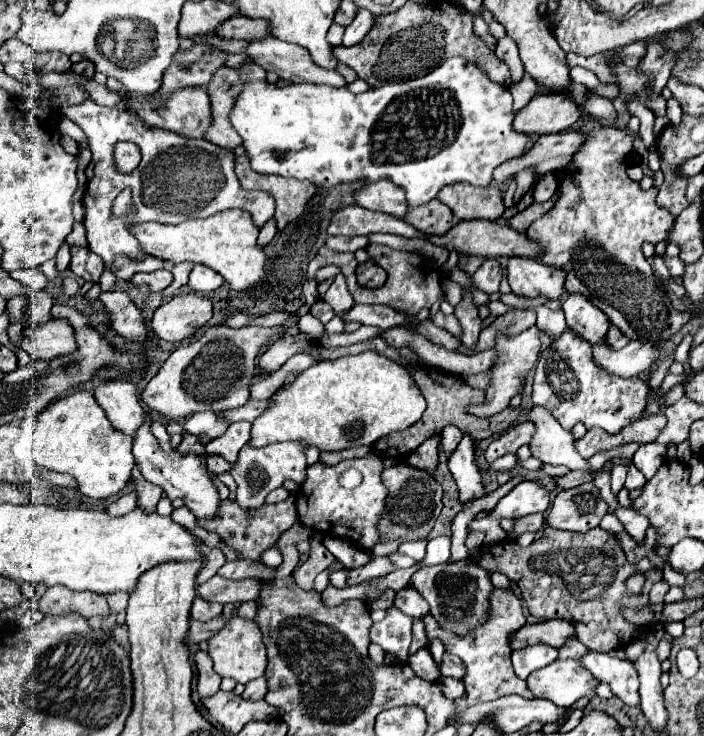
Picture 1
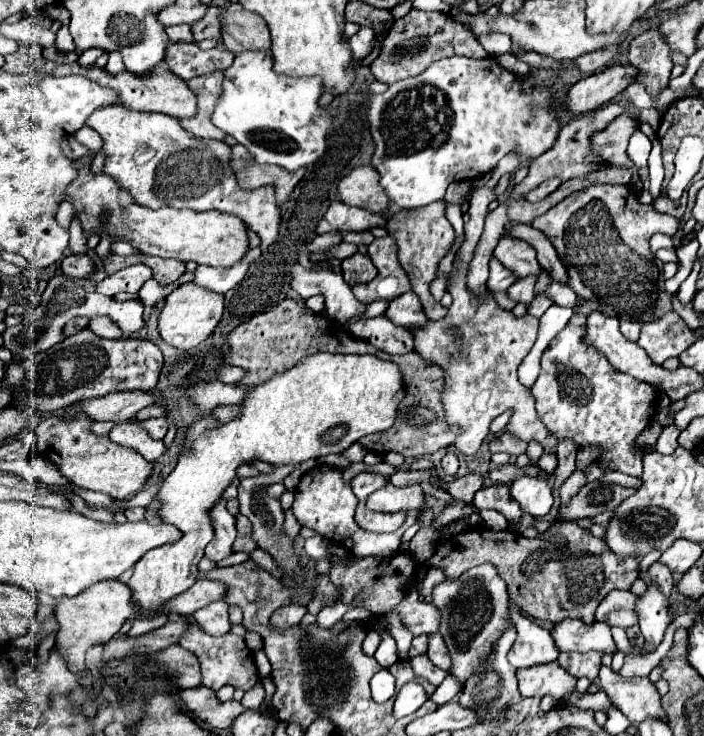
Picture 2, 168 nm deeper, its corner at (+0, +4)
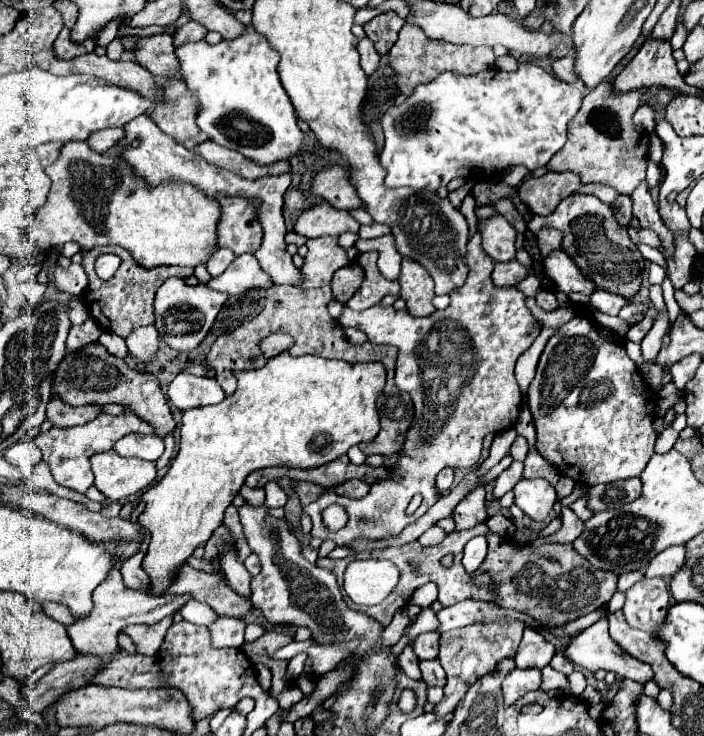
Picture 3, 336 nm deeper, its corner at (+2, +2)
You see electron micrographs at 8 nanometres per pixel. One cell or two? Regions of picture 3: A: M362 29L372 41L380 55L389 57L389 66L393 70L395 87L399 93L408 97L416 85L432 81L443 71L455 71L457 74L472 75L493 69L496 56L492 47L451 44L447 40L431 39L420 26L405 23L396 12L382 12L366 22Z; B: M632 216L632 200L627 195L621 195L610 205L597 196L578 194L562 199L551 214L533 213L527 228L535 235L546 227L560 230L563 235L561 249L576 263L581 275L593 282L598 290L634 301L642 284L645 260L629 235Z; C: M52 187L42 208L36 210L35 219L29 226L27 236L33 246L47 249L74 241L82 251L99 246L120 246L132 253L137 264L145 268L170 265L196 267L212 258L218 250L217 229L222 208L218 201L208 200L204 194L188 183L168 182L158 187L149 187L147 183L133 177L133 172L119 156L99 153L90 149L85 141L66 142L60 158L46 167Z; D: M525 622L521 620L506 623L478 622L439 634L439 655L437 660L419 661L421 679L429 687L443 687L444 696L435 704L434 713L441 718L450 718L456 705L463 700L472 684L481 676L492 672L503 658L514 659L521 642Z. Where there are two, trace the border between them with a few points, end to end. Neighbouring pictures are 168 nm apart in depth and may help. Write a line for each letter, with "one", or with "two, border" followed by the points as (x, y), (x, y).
A: two, border (405, 23), (398, 30), (395, 41), (386, 52), (387, 54)
B: two, border (611, 205), (615, 218), (622, 225), (628, 226)
C: one
D: two, border (437, 659), (444, 670), (446, 678), (443, 686)

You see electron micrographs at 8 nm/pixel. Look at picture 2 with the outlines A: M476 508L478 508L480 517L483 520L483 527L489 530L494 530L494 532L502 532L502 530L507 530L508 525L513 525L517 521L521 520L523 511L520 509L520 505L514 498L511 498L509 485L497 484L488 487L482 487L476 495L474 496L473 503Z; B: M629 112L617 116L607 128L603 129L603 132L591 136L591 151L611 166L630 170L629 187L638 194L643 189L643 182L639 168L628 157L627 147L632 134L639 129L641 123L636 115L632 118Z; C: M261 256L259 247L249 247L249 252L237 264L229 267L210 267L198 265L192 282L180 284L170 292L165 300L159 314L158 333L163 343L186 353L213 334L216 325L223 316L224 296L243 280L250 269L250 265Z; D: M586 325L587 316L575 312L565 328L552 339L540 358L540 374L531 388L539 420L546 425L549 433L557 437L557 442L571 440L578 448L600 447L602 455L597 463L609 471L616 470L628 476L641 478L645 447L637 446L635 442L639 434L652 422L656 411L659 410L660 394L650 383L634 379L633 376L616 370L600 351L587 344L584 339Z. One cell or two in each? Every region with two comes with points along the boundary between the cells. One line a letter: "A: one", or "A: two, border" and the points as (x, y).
A: two, border (480, 510), (488, 507), (496, 509), (510, 523)
B: one
C: two, border (192, 281), (202, 287), (222, 294)
D: one

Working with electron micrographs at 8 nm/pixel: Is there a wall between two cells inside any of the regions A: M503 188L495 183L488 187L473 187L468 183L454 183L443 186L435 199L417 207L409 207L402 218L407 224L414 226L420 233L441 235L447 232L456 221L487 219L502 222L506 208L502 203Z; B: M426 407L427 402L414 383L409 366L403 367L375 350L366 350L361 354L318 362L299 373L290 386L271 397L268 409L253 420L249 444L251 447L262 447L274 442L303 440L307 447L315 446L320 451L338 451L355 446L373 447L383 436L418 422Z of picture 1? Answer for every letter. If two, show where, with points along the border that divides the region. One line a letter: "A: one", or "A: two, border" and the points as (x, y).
A: two, border (435, 199), (437, 198), (442, 201), (451, 210), (456, 220)
B: one

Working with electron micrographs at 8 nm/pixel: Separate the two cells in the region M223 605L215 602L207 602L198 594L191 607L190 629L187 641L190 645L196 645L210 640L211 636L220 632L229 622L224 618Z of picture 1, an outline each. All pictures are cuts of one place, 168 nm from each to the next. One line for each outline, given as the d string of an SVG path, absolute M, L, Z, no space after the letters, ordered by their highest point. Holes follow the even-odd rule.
M198 594L193 600L191 607L191 619L206 622L207 620L215 618L215 616L222 615L223 605L215 602L207 602L203 600Z
M223 615L215 616L215 618L202 622L190 619L190 629L187 641L190 645L196 645L203 641L210 640L211 636L220 632L229 620Z

